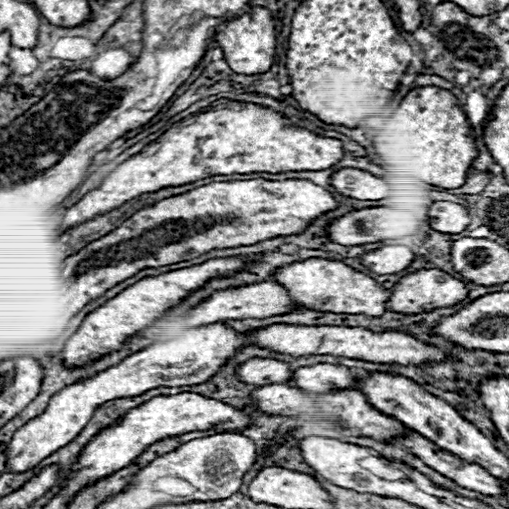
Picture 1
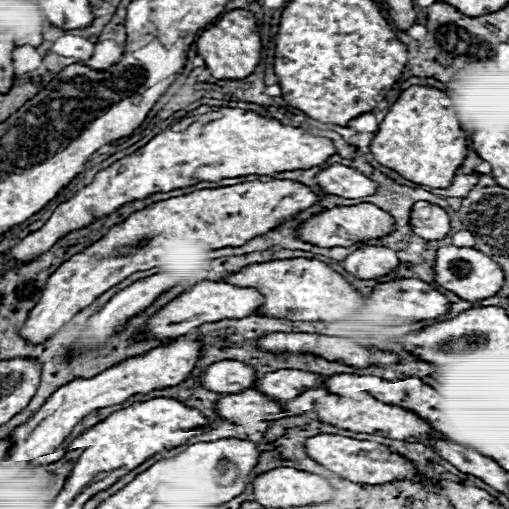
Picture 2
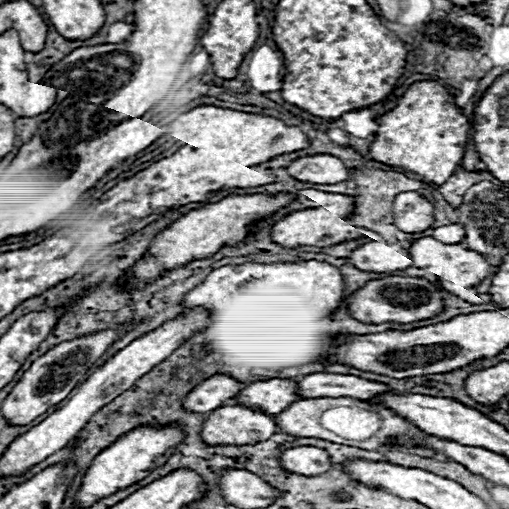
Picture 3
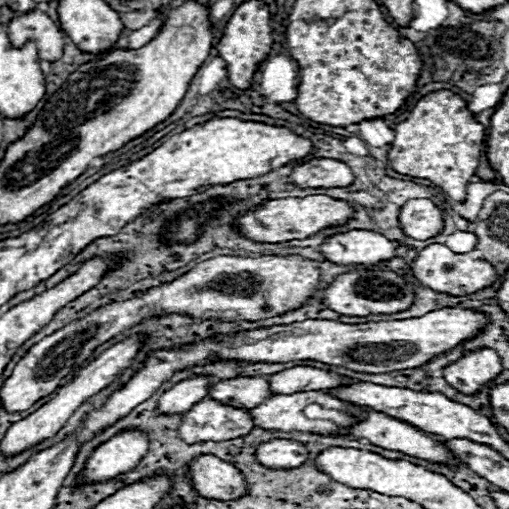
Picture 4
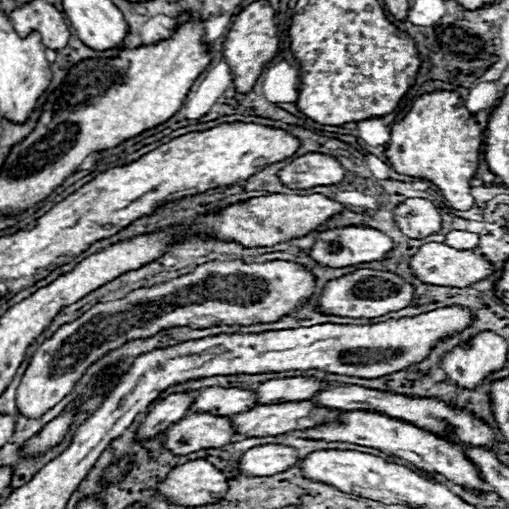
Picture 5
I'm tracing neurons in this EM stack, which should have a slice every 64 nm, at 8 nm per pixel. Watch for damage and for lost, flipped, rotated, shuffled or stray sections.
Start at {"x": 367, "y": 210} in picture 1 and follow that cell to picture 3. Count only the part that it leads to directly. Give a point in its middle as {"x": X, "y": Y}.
{"x": 327, "y": 226}

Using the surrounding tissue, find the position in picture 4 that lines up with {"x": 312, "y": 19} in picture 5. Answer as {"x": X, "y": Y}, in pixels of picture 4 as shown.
{"x": 309, "y": 22}

